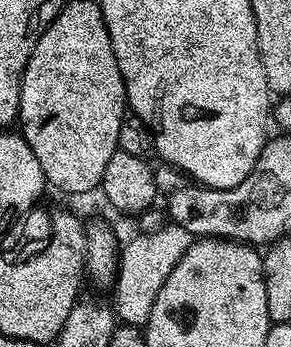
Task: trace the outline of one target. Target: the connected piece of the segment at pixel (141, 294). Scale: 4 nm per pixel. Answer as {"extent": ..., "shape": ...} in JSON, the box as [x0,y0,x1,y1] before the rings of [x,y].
{"extent":[111,221,195,327],"shape":[[[169,221],[156,231],[138,233],[129,244],[122,246],[117,260],[117,274],[112,284],[113,299],[111,306],[116,318],[122,324],[131,327],[141,327],[151,317],[151,305],[155,305],[155,297],[159,297],[159,289],[171,277],[171,271],[175,265],[179,265],[179,259],[187,253],[187,249],[195,237],[187,233],[179,224]]]}

